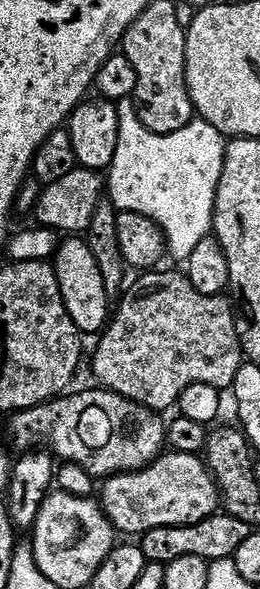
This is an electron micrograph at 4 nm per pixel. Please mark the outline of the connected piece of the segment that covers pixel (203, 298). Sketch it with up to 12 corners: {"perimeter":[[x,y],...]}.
{"perimeter":[[145,275],[99,338],[104,389],[154,412],[232,387],[224,297]]}

